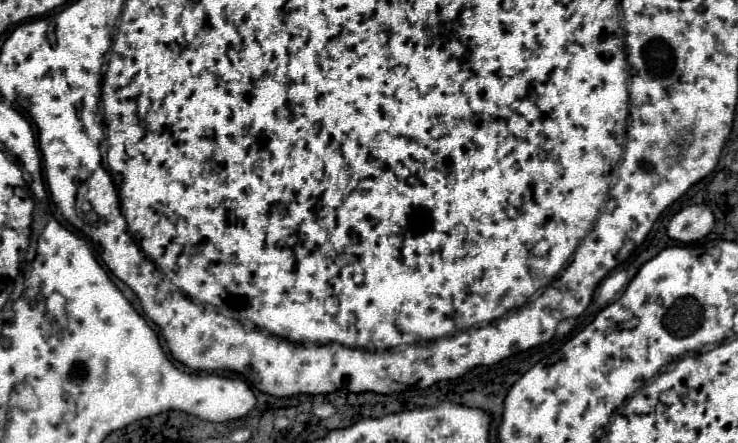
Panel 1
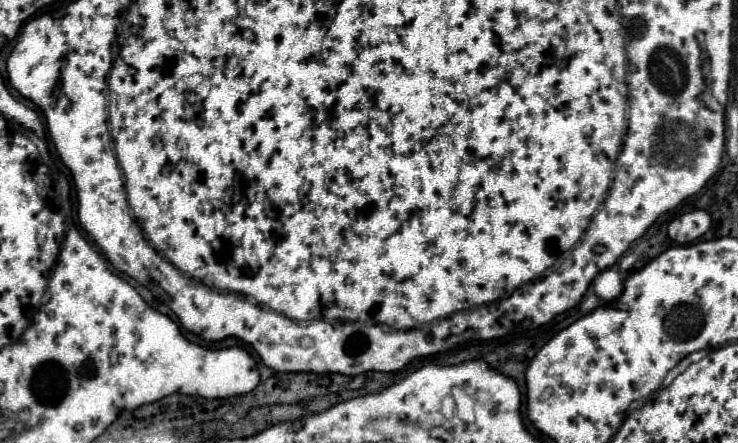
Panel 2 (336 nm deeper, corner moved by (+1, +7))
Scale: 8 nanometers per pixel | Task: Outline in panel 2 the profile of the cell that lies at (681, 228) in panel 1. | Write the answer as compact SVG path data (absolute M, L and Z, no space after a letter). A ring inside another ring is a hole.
M693 210L689 214L675 218L669 224L669 238L679 244L689 244L699 236L703 236L709 226L711 226L711 216L705 210Z

